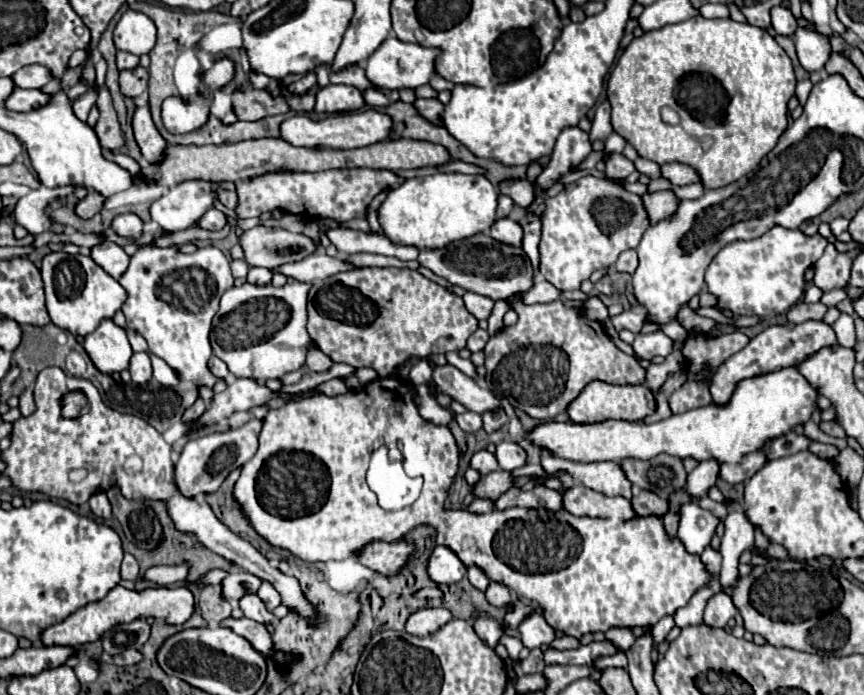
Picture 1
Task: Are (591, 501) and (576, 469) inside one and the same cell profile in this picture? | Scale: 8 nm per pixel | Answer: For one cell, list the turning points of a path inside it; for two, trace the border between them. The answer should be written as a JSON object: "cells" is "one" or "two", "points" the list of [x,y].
{"cells":"two","points":[[575,482],[582,483],[596,492],[606,494],[606,496],[624,496],[624,498],[631,500]]}

